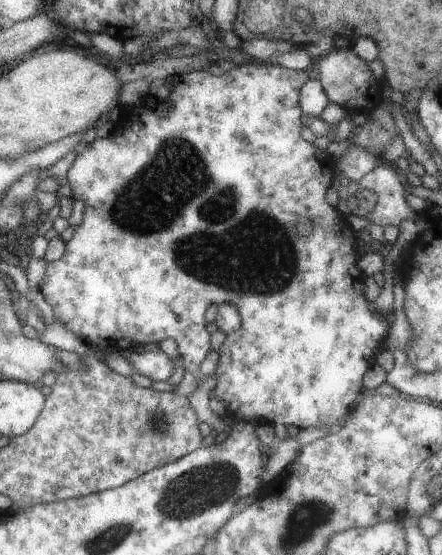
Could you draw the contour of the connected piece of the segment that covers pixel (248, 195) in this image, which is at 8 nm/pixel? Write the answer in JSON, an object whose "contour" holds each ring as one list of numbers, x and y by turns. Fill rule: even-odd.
{"contour":[[271,63,268,65,242,66,233,64,229,67,229,69,231,71,231,76,229,77,226,77,222,72,213,72,209,70,184,72,171,77,171,84,173,84,173,86,171,86,171,90,166,94,167,99,155,100,153,96,147,93,142,98,142,104,138,107,137,120,135,120,131,126,127,126,127,128,124,129,117,127,107,136,105,136,105,138,93,139,93,141,90,142,90,146,86,150,83,150,81,154,76,155,73,163,69,165,70,168,66,173,66,180,72,193,71,198,78,199,83,202,82,220,79,222,79,225,74,228,71,238,66,244,64,244,64,253,62,256,58,260,47,261,45,263,43,274,39,279,39,284,37,286,38,291,39,294,41,294,41,298,43,298,43,300,45,300,45,302,51,306,55,319,63,324,66,329,69,329,69,332,72,332,79,338,82,338,89,344,89,346,99,349,101,353,118,353,120,351,127,351,129,349,133,349,134,347,145,345,146,343,154,342,155,344,158,344,158,342,161,342,161,340,171,338,171,340,173,340,173,342,175,342,177,345,177,354,180,364,184,370,187,370,193,374,197,372,199,364,201,364,201,361,205,358,210,350,208,333,205,331,206,323,203,321,203,313,205,312,205,309,209,308,211,304,232,304,235,306,238,315,240,316,240,325,239,328,236,328,225,335,225,339,218,350,217,365,215,372,213,372,216,380,214,388,208,392,209,398,221,400,221,402,223,402,223,406,225,406,227,415,231,414,231,416,234,416,234,419,237,421,248,420,254,424,265,422,271,424,272,426,274,426,274,424,283,424,283,426,295,426,295,428,298,429,309,428,309,426,317,426,320,424,325,424,325,426,330,425,334,428,336,420,345,416,349,411,351,411,351,408,353,408,353,406,351,406,351,402,355,398,356,393,359,392,359,388,362,386,361,376,363,376,363,374,367,372,367,368,370,368,370,366,374,363,376,354,379,352,379,350,381,350,383,340,385,339,388,331,390,319,373,310,373,308,371,308,371,306,369,306,368,302,365,300,362,293,362,281,364,276,362,271,357,268,355,264,357,261,356,234,350,228,350,225,346,220,346,216,341,215,336,207,331,207,325,202,325,190,330,187,333,177,333,160,330,159,325,149,317,149,313,143,309,143,301,137,300,130,302,126,299,120,299,118,301,118,301,111,298,107,298,92,301,86,307,82,307,79,312,77,311,72,294,71,291,69,286,69,281,65,272,65],[306,218,309,220,309,222,311,222,311,234,309,234,309,236,297,236,297,232,295,232,295,223,297,220,304,221]]}

